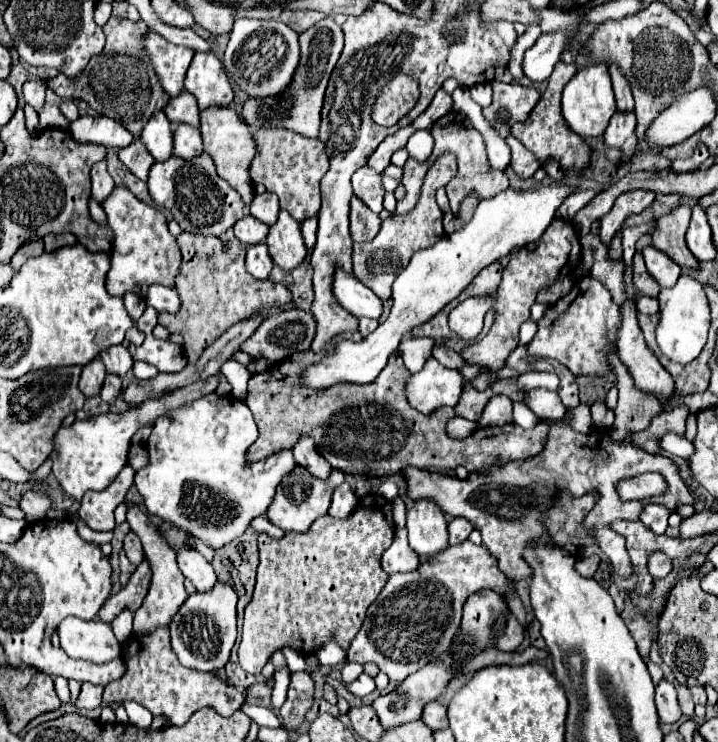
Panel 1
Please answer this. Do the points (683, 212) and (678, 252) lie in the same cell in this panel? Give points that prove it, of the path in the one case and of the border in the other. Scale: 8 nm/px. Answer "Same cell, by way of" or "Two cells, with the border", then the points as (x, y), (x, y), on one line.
Same cell, by way of (678, 232)

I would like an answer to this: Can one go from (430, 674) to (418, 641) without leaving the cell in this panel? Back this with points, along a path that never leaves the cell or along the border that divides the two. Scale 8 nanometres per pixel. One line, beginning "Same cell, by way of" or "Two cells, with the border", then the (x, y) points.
Two cells, with the border (397, 684), (402, 683), (410, 674), (419, 671), (425, 665), (442, 659), (447, 653)

